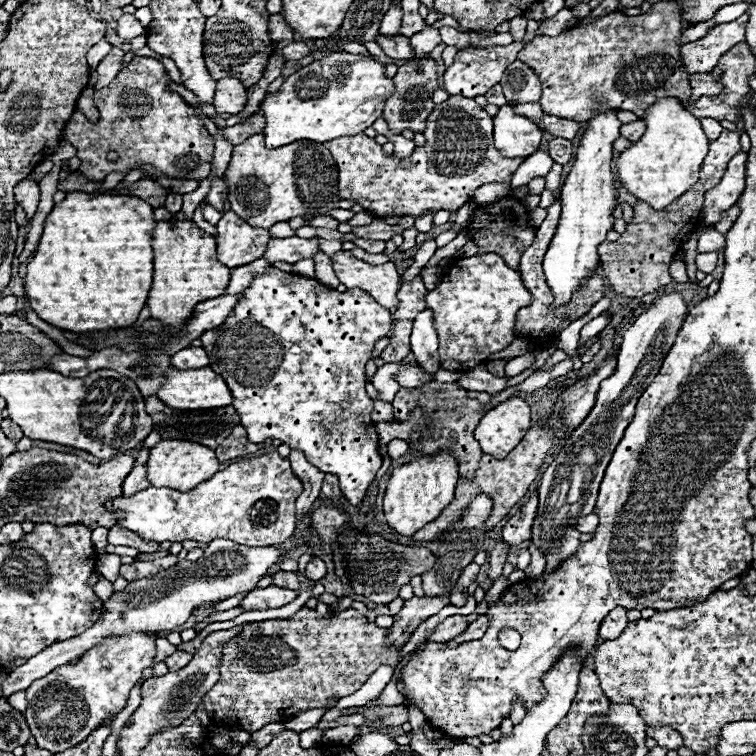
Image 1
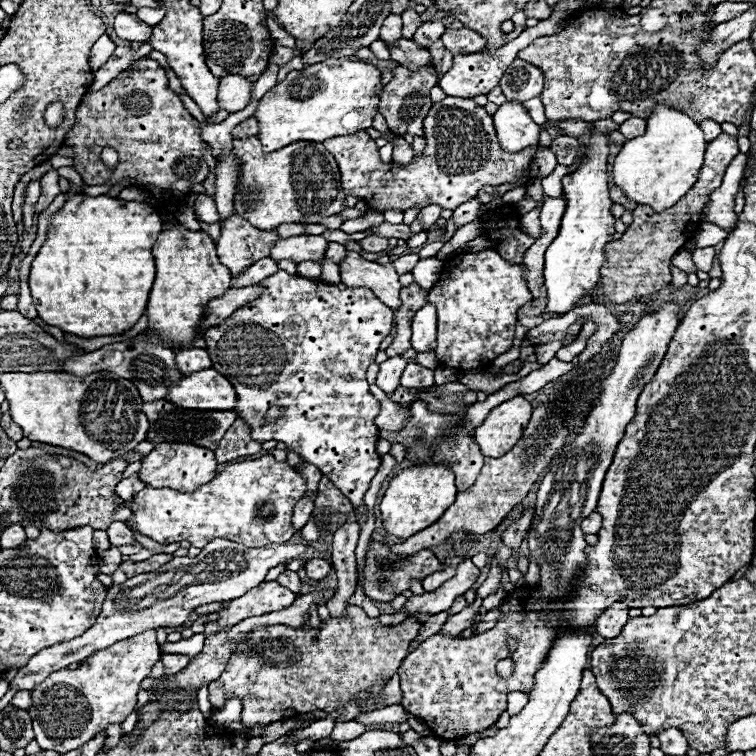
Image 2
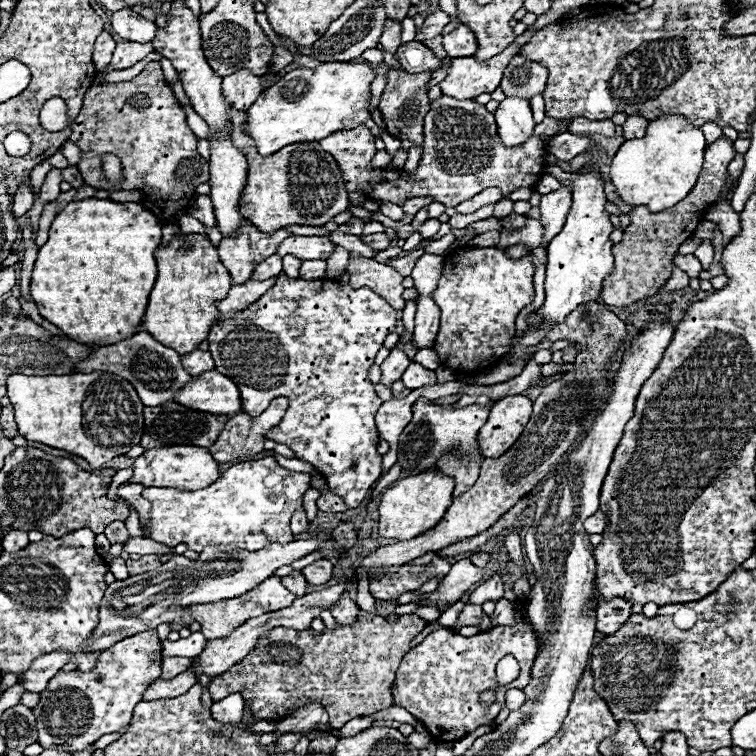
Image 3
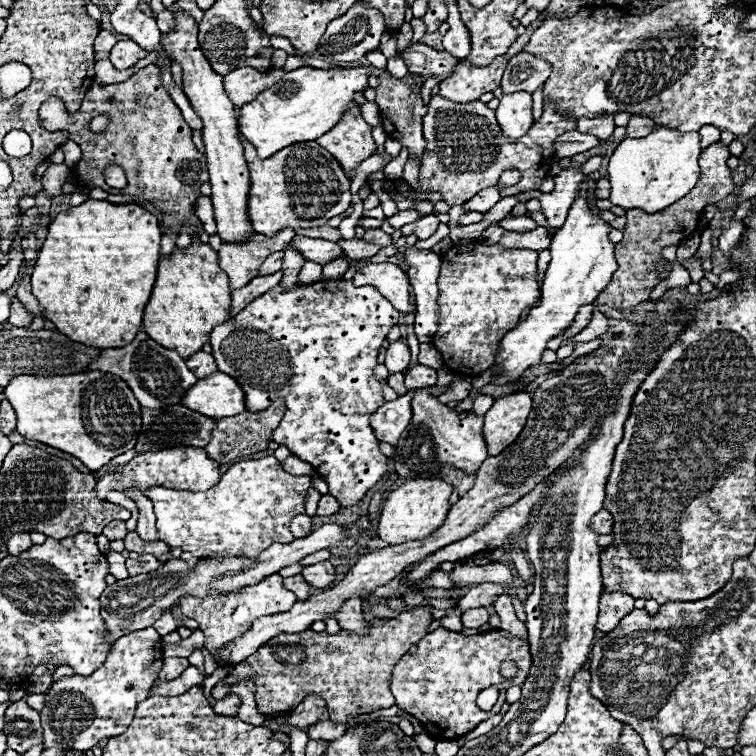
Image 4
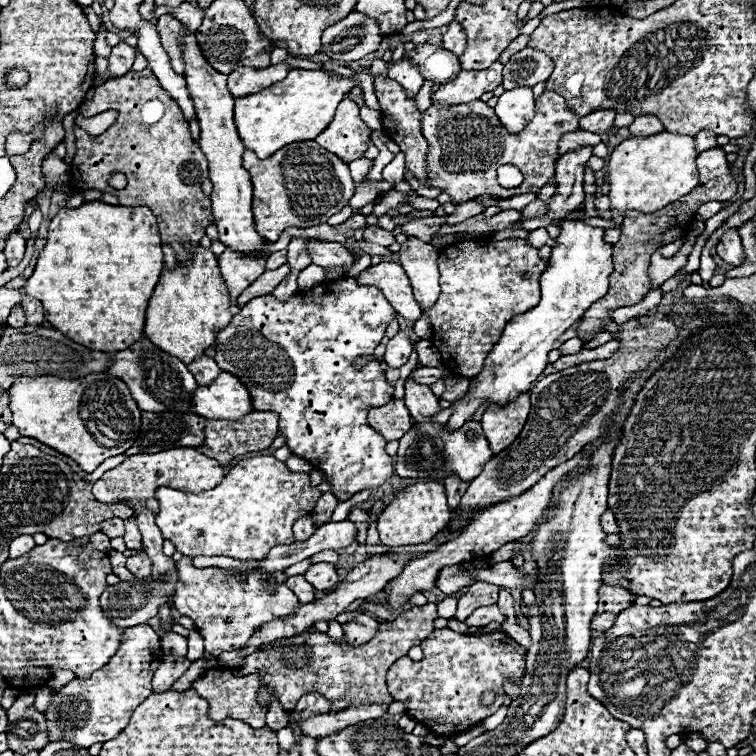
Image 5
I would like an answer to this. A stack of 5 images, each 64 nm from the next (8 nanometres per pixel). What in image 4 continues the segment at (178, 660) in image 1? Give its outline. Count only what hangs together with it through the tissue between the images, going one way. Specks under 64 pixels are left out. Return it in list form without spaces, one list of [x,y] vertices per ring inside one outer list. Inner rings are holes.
[[[164,658],[164,666],[160,670],[158,680],[174,680],[178,678],[186,668],[190,666],[190,662],[186,658]]]

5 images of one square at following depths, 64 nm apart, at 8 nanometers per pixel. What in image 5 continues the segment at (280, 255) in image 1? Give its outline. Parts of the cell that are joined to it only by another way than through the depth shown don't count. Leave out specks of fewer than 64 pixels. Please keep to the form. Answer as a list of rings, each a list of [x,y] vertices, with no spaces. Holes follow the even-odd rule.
[[[316,240],[316,242],[310,242],[308,244],[308,250],[310,250],[310,256],[312,256],[312,262],[322,266],[322,268],[334,268],[334,266],[340,266],[342,268],[342,276],[344,278],[344,272],[352,266],[354,258],[350,256],[350,252],[344,248],[344,244],[340,242],[324,242],[324,240]]]

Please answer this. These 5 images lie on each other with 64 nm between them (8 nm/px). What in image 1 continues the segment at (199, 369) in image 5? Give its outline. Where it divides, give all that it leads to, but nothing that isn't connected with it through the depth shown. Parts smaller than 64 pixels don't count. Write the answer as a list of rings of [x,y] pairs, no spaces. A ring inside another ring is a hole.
[[[184,348],[172,356],[172,366],[178,370],[192,370],[192,368],[204,368],[208,366],[208,356],[202,348]]]

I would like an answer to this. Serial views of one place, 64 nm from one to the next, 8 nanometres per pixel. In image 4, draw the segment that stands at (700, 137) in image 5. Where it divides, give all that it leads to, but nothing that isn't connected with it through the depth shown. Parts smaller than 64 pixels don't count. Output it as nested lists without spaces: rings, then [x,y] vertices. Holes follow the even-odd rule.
[[[704,126],[704,128],[700,128],[700,136],[702,136],[702,142],[700,142],[702,148],[708,148],[710,144],[720,140],[720,130],[716,130],[712,126]]]

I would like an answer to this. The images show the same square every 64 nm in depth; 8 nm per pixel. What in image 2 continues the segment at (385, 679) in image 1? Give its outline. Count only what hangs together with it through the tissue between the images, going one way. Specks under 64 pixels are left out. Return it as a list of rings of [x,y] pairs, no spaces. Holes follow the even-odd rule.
[[[340,710],[330,712],[326,718],[318,720],[318,722],[312,722],[312,724],[310,724],[308,728],[304,728],[304,730],[296,730],[296,732],[294,732],[296,742],[300,742],[302,738],[314,738],[314,740],[326,738],[326,736],[332,732],[332,728],[334,728],[334,724],[336,724],[336,718],[338,718],[338,716],[340,716]]]

